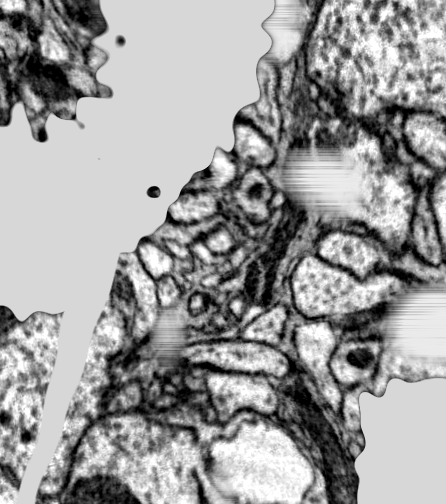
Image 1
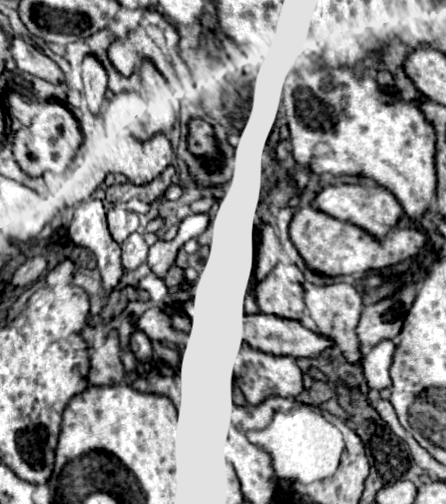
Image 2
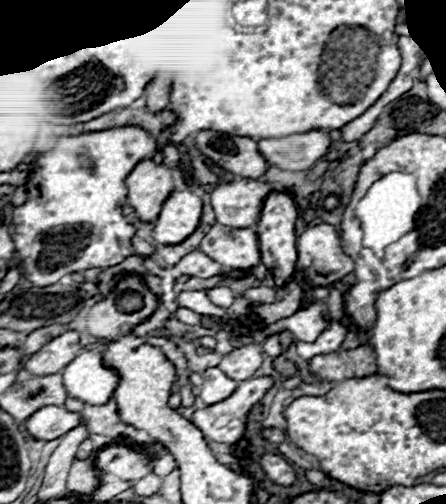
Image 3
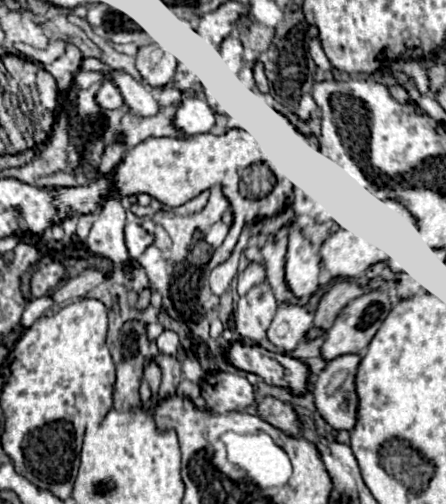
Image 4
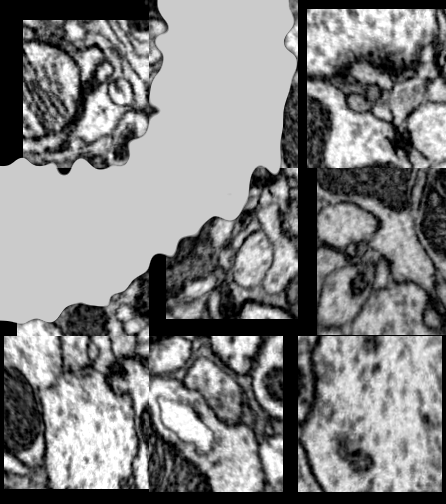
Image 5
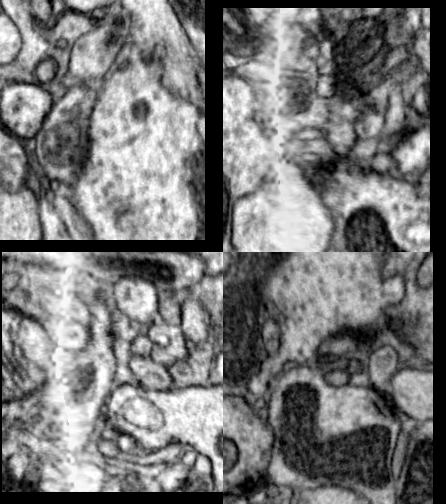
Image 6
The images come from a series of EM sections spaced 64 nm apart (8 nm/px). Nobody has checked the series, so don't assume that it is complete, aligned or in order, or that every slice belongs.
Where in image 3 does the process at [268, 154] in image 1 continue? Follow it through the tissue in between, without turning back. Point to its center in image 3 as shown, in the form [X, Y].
[57, 353]

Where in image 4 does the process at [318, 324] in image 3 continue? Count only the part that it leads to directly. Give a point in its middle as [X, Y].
[168, 343]

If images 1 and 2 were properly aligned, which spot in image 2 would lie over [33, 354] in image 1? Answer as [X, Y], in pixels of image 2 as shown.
[24, 354]

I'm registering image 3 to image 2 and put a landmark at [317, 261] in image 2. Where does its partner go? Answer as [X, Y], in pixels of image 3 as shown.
[199, 221]

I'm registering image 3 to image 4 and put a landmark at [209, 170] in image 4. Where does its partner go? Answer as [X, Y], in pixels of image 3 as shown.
[131, 347]

